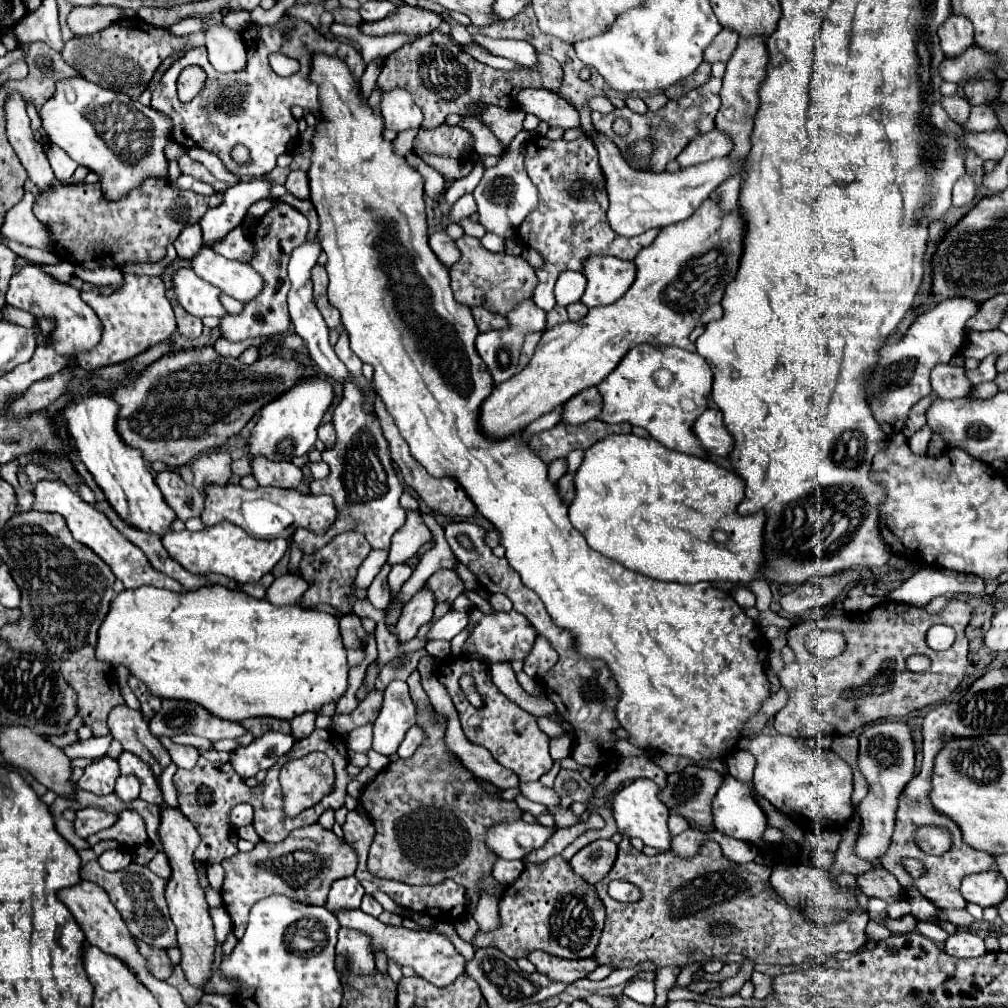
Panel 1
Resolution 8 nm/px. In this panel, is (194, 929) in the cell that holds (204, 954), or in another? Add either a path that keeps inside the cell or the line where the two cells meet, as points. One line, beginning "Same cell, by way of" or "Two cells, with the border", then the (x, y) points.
Same cell, by way of (195, 942)

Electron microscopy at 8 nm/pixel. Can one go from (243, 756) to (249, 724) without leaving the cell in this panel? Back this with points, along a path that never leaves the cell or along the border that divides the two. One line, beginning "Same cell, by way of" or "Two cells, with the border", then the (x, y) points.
Two cells, with the border (253, 738), (260, 738), (262, 737), (262, 735), (265, 735), (268, 731), (277, 731), (280, 733), (291, 734)

